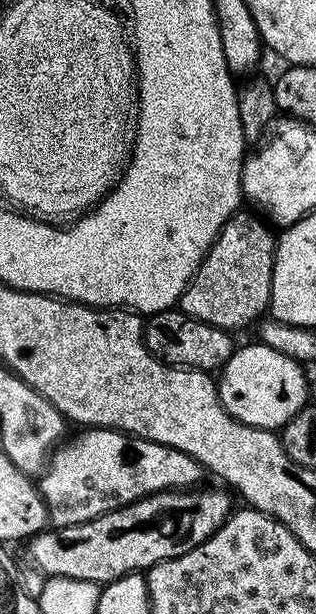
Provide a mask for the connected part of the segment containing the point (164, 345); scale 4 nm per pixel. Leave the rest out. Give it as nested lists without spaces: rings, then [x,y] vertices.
[[[179,308],[161,310],[148,315],[145,327],[147,348],[160,362],[186,370],[220,371],[235,349],[234,335],[206,322],[187,316]]]

